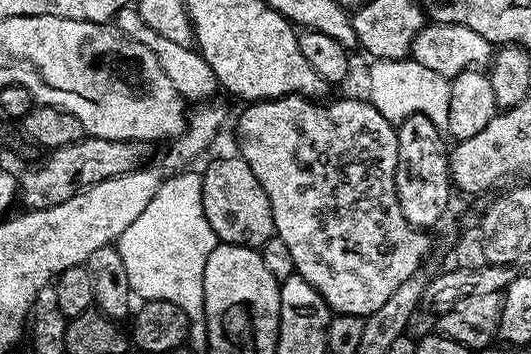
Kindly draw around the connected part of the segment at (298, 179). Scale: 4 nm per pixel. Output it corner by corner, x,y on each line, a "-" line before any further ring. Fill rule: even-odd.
277,97
271,101
255,101
245,106
246,110
238,117
238,149
237,152
252,167
252,175
260,179
260,187
264,187
264,195
268,195
268,203
272,203
272,219
277,237
284,239
288,252
292,254
294,272
303,277
328,303
334,313
356,315
368,318
372,311
377,311
387,301
392,291
404,283
404,279
412,279
412,275
423,268
422,260
430,253
429,232
414,229
404,219
404,211
400,211
400,199
396,199
396,143
398,131
396,125
380,115
380,112
369,101
327,100
323,103
308,97

